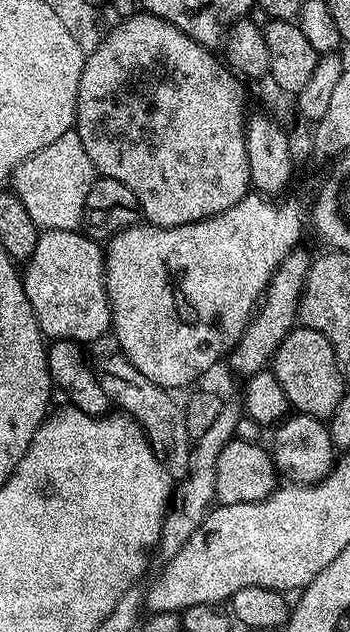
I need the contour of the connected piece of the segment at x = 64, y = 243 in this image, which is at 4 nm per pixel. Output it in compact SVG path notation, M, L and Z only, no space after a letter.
M53 229L40 234L33 253L25 261L27 268L22 268L21 278L23 292L29 297L29 305L35 314L39 330L48 340L72 339L74 343L88 345L94 339L111 331L111 302L107 296L107 274L105 273L105 251L99 247L94 238L84 235L78 230L62 231Z

